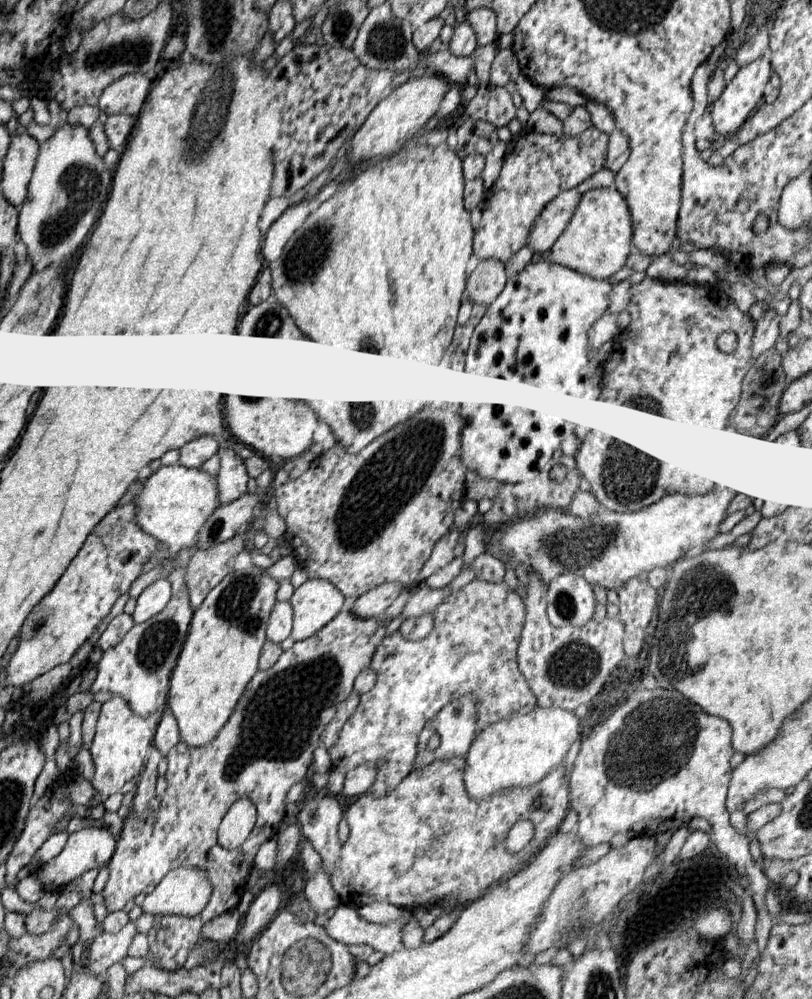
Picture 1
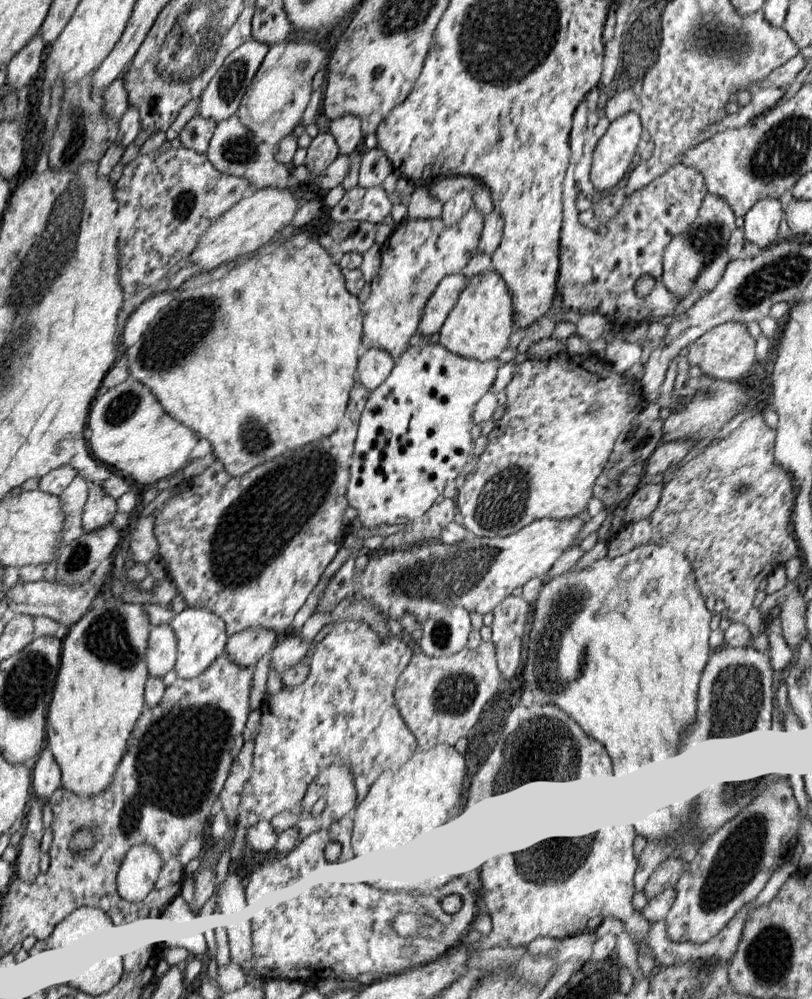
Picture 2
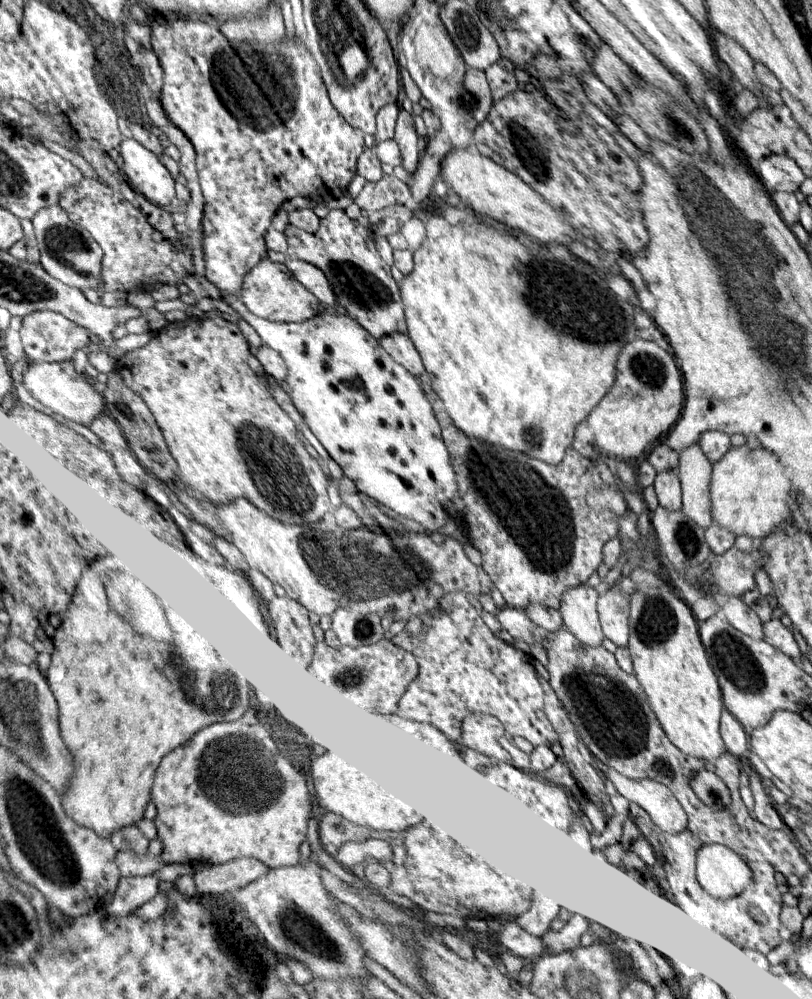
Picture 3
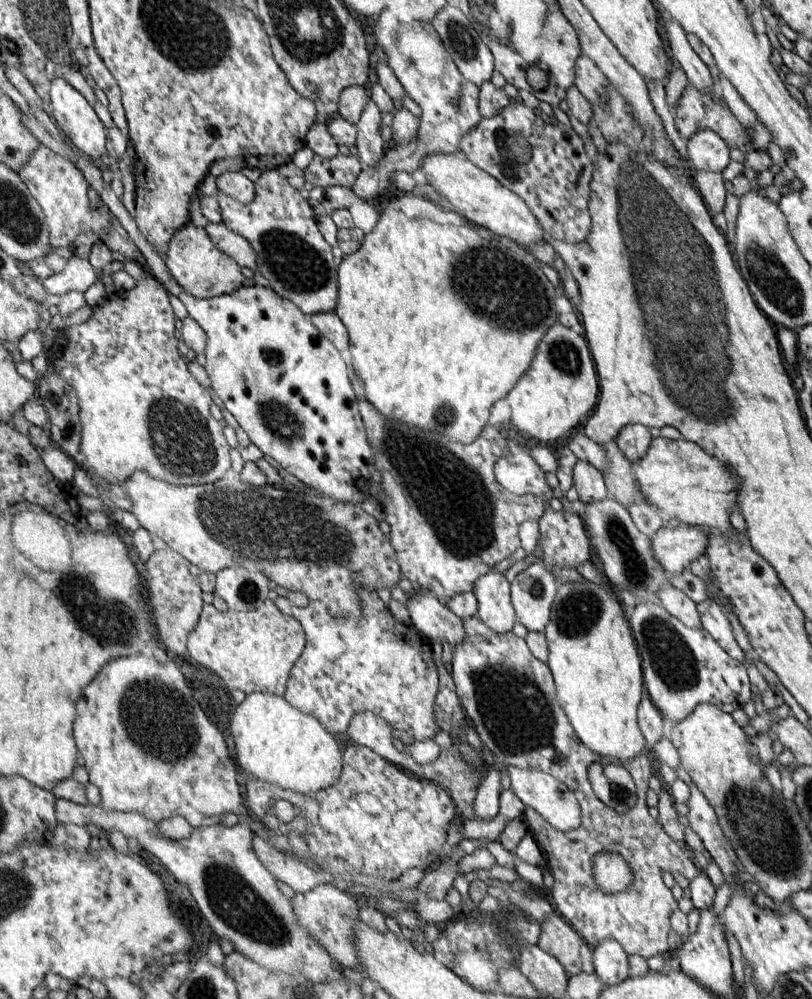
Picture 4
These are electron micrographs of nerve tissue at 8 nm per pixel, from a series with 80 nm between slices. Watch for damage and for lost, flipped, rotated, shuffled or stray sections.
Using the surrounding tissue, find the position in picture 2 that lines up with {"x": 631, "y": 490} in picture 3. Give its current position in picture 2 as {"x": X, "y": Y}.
{"x": 142, "y": 516}

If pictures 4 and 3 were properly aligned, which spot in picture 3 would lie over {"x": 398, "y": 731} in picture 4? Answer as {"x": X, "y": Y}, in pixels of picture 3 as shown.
{"x": 512, "y": 738}

